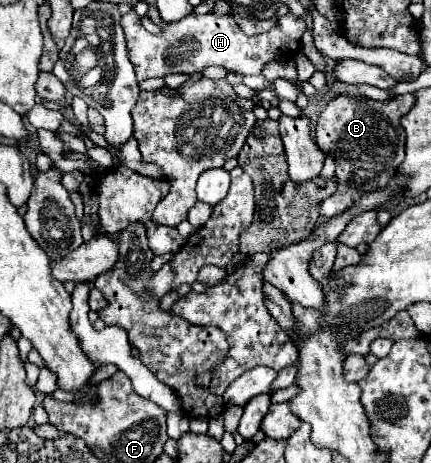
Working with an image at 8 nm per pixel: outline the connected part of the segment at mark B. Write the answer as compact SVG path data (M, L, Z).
M413 94L395 96L385 102L355 102L349 96L337 96L331 100L317 120L317 144L325 154L333 154L337 162L337 192L323 200L321 216L333 218L347 210L347 206L359 196L383 188L389 178L397 172L405 158L405 132L401 130L401 116L407 114L413 106Z

